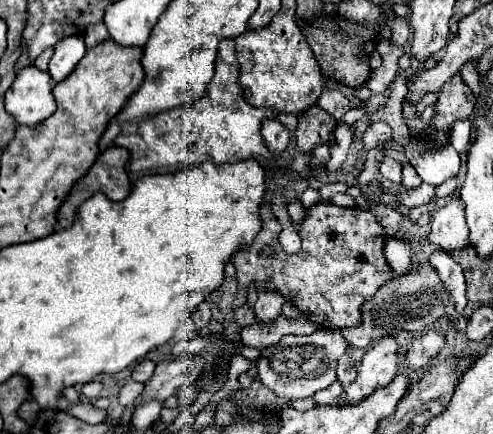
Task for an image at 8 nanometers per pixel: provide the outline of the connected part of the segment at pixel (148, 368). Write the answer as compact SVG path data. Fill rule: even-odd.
M150 359L140 361L140 363L134 367L134 371L132 371L132 379L134 379L134 381L140 381L140 383L146 383L146 381L152 377L154 367L156 367L156 365L154 365Z

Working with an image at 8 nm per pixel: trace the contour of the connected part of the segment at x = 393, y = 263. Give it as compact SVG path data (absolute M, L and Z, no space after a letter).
M388 237L386 239L386 247L384 247L384 255L386 255L386 261L388 261L388 265L392 267L394 273L402 275L402 273L410 271L410 265L412 265L412 247L406 241Z

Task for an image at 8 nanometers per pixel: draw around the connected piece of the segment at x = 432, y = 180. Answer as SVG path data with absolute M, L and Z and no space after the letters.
M410 141L406 145L406 157L420 179L434 186L456 177L461 165L461 159L450 143L444 145L444 149L424 149L420 141Z

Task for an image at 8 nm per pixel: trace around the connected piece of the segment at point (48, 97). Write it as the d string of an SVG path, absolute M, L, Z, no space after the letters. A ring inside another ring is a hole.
M28 65L18 71L16 81L6 91L6 111L20 125L38 125L56 111L52 95L52 75Z

